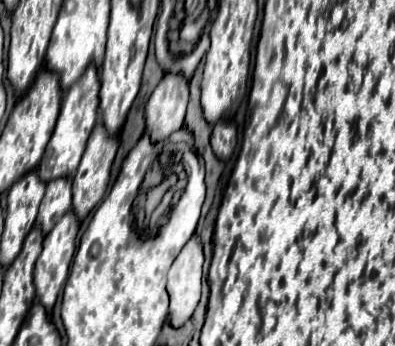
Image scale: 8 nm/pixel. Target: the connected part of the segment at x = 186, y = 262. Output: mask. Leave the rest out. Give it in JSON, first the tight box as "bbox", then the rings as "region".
{"bbox":[168,235,202,327],"region":[[[194,235],[174,259],[168,271],[168,295],[170,295],[170,323],[174,327],[184,325],[194,313],[200,299],[202,279],[202,241]]]}

